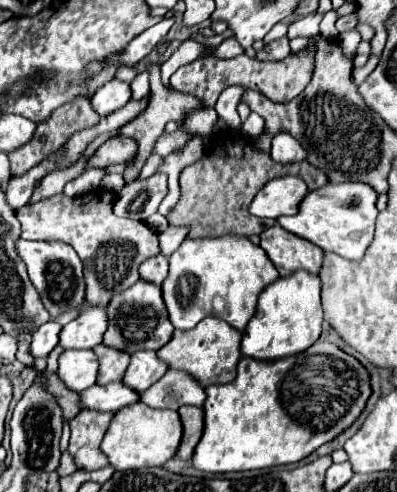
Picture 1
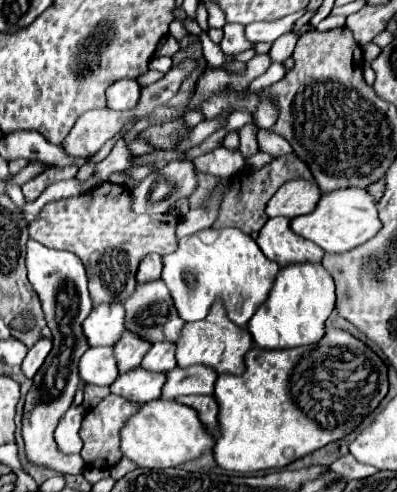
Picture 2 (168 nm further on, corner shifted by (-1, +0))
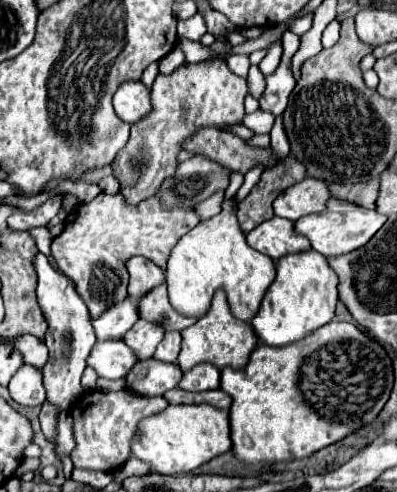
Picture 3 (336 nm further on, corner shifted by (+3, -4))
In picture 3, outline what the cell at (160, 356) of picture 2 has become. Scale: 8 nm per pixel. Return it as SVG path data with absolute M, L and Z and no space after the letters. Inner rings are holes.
M165 332L165 338L157 346L153 358L167 362L167 364L173 364L177 360L179 350L181 350L181 334L179 332Z

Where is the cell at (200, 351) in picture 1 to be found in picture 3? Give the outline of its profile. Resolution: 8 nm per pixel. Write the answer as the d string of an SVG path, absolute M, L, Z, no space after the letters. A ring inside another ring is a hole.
M223 290L215 292L209 312L203 318L199 318L193 326L185 328L181 332L181 336L183 336L183 342L181 342L181 352L179 352L179 358L177 358L177 366L183 372L193 368L195 364L201 364L201 362L209 362L209 364L217 366L219 370L223 370L227 366L233 368L233 370L241 370L241 368L245 368L245 364L249 360L249 354L257 346L257 336L255 336L251 324L235 320L231 316Z

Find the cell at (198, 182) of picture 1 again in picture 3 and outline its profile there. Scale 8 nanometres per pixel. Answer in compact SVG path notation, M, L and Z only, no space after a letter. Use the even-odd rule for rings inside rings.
M287 156L273 168L267 168L259 180L259 184L249 192L243 202L237 202L237 220L241 230L247 234L257 228L261 222L273 218L273 200L291 184L301 182L307 176L303 164L299 160Z

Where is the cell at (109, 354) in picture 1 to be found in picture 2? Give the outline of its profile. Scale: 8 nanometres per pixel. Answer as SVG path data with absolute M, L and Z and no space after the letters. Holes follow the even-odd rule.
M123 332L119 342L113 346L115 348L115 358L117 358L117 368L119 374L125 374L133 368L137 368L143 360L143 356L149 352L151 342L143 340L141 336L135 336L135 332Z

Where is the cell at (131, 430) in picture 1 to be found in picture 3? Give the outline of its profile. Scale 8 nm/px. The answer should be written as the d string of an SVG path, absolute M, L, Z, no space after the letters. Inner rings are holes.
M207 404L199 406L167 406L163 412L153 414L143 418L137 424L137 432L131 440L131 454L151 466L151 472L157 474L181 474L181 472L191 472L197 466L205 464L207 460L227 452L231 448L231 440L227 440L227 410L217 410Z

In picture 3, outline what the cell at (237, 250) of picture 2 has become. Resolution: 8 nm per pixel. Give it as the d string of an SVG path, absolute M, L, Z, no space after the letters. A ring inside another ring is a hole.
M225 200L221 214L197 224L175 244L165 272L169 272L169 302L179 314L193 318L205 316L215 290L223 288L231 314L237 320L247 322L257 314L259 304L275 278L275 262L249 248L245 234L235 220L235 200Z

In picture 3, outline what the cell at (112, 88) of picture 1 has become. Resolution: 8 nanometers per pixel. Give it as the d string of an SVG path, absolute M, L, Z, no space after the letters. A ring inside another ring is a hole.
M123 82L113 96L113 108L121 120L133 124L151 108L147 88L141 82Z

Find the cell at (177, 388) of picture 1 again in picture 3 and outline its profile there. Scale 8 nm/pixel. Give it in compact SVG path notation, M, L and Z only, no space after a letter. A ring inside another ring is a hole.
M213 364L193 366L189 372L183 374L177 388L185 390L185 392L215 390L215 388L219 388L219 370Z

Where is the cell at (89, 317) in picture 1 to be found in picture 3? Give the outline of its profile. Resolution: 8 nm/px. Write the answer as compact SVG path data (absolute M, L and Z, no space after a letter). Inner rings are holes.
M127 298L121 304L105 310L97 320L93 320L93 330L99 342L103 340L121 340L123 334L139 320L135 300Z

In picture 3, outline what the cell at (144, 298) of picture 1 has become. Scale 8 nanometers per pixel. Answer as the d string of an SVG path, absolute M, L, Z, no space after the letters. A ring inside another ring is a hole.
M165 284L153 288L143 298L139 298L139 318L161 324L165 330L177 330L177 332L195 324L195 318L185 318L179 312L175 312L175 308L169 304Z

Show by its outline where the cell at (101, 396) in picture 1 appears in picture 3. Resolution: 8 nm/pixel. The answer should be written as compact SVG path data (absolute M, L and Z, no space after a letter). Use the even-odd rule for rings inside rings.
M159 360L137 362L125 376L125 388L139 396L163 396L167 390L173 390L181 380L183 372L177 364L163 364Z

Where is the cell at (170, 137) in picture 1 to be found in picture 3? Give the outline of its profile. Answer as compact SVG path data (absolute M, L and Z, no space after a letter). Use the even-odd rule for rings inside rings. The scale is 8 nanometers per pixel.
M255 110L255 112L251 112L251 114L247 114L245 118L243 118L243 126L247 126L249 130L253 130L255 134L269 134L271 132L271 128L273 128L273 122L275 122L275 118L273 118L273 114L267 114L267 112L261 112L261 110Z

